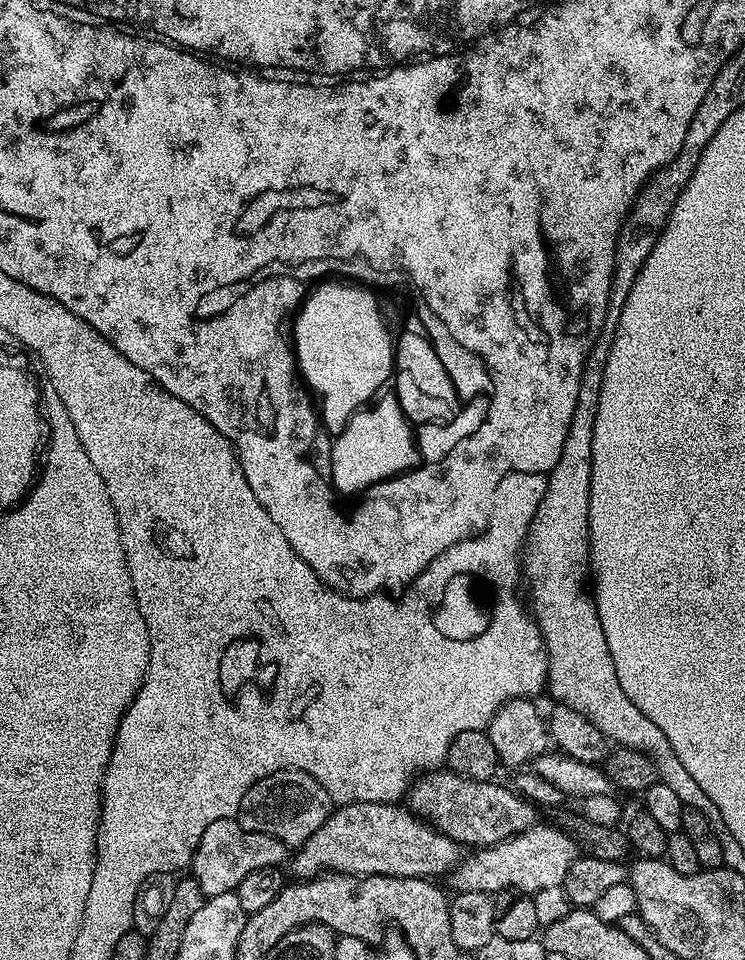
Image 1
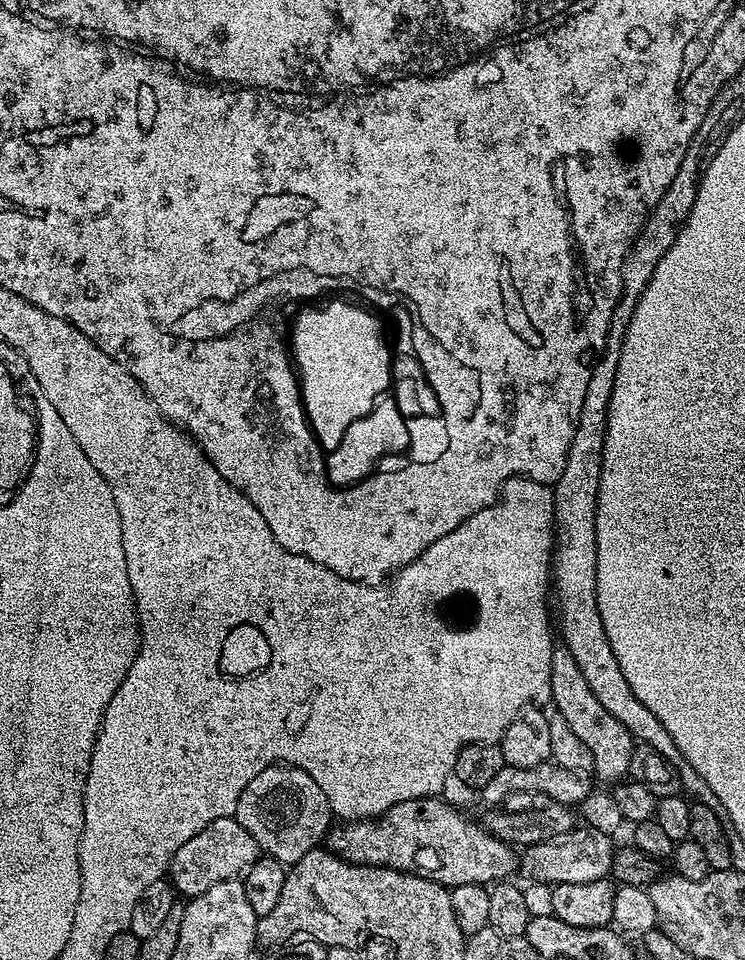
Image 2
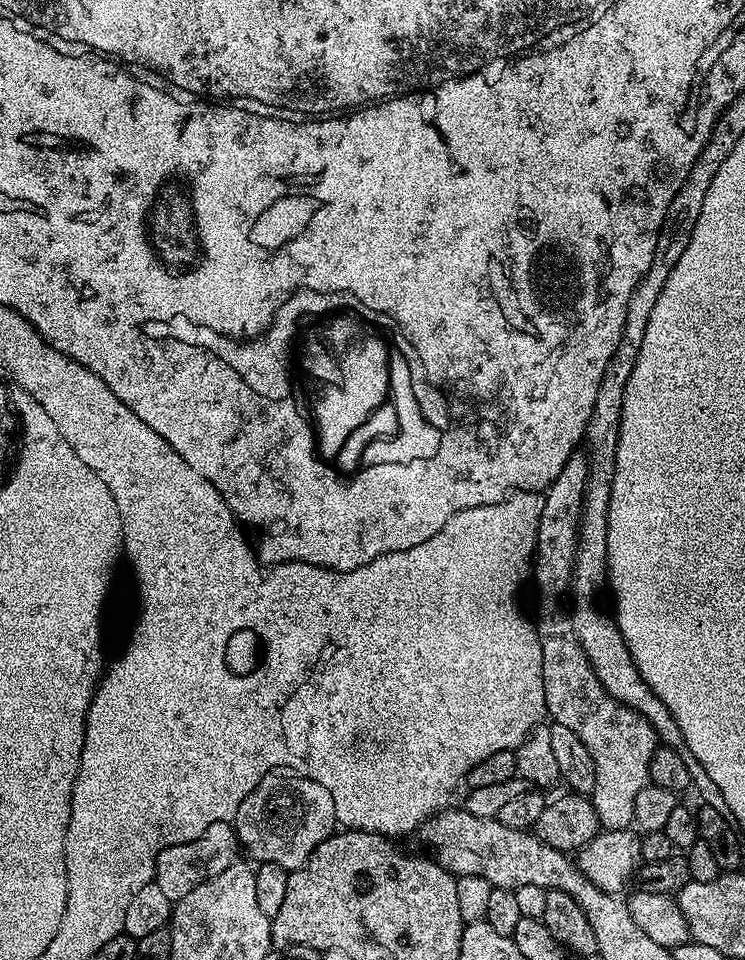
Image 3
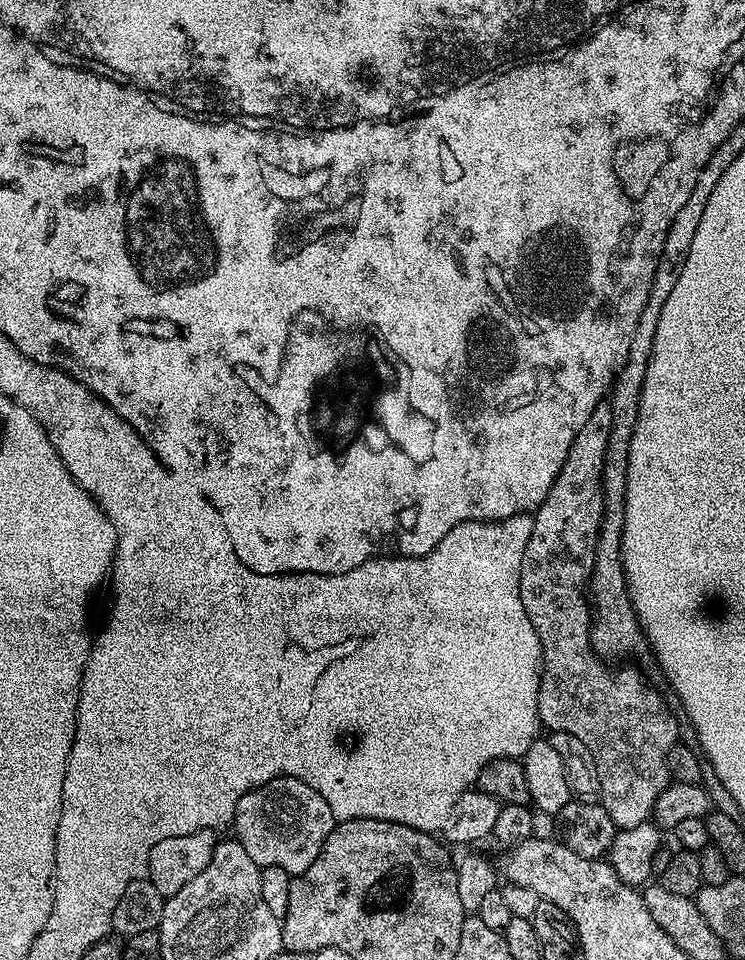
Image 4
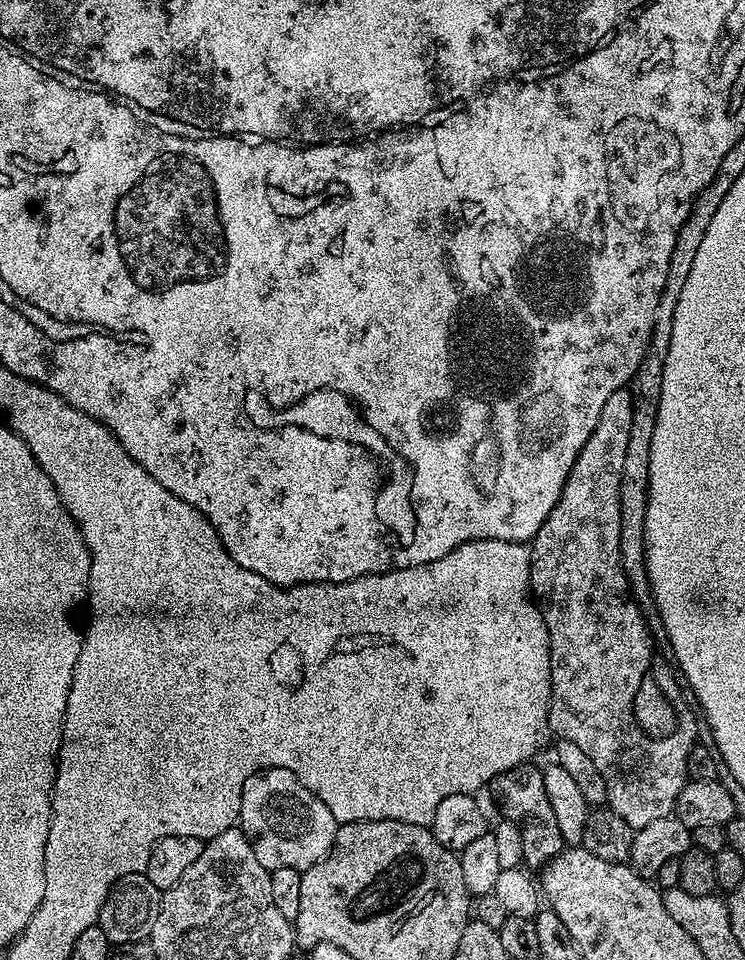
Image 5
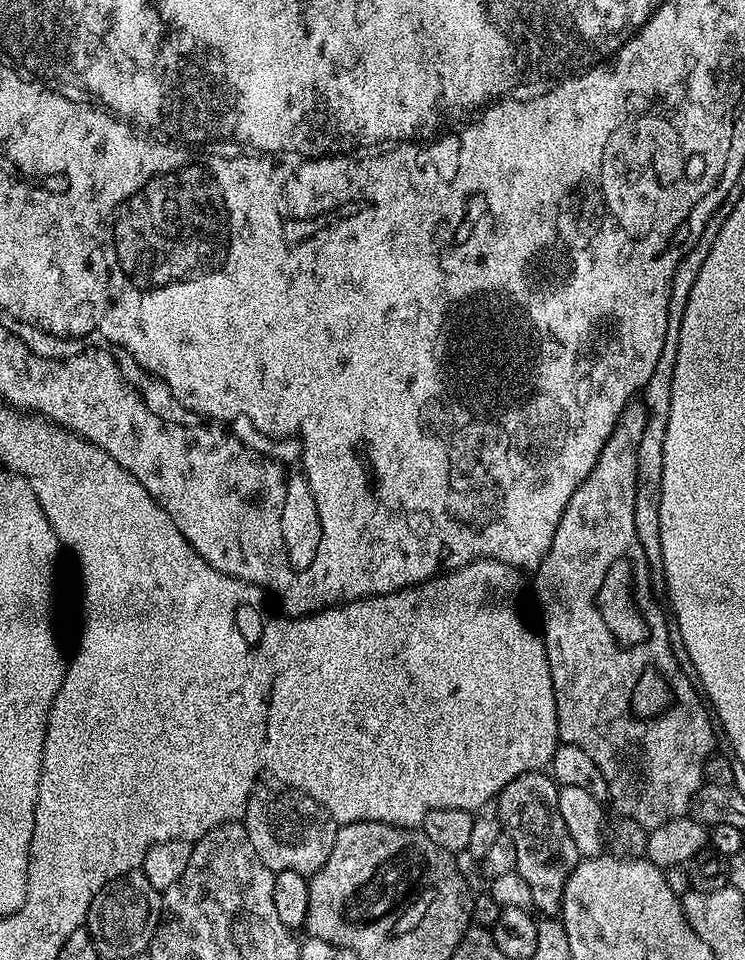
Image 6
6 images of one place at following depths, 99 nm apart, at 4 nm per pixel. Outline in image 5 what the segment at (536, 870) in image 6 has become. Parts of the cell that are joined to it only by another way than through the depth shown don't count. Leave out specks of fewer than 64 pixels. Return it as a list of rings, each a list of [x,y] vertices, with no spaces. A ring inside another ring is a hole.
[[[529,762],[527,764],[519,764],[518,766],[514,766],[510,770],[506,770],[502,774],[498,774],[494,777],[494,779],[492,779],[490,791],[492,791],[493,802],[496,803],[498,807],[500,807],[499,815],[503,817],[503,819],[509,820],[510,822],[514,822],[520,828],[520,833],[522,834],[522,854],[524,855],[524,864],[527,865],[529,869],[540,870],[543,869],[544,865],[551,862],[552,859],[554,859],[558,853],[563,852],[566,845],[564,839],[562,838],[562,834],[558,830],[558,818],[556,815],[554,815],[554,810],[550,806],[550,798],[546,794],[546,782],[544,781],[543,771],[541,771],[539,767],[536,769],[534,765],[535,763],[532,762]]]

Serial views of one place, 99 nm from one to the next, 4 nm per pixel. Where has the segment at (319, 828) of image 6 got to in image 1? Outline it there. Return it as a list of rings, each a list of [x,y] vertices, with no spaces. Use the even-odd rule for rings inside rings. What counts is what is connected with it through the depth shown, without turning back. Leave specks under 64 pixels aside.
[[[286,768],[254,782],[250,790],[246,790],[235,819],[247,832],[270,834],[270,838],[278,838],[278,842],[299,846],[318,830],[318,826],[322,826],[322,822],[326,822],[333,811],[332,799],[313,776],[296,768]]]

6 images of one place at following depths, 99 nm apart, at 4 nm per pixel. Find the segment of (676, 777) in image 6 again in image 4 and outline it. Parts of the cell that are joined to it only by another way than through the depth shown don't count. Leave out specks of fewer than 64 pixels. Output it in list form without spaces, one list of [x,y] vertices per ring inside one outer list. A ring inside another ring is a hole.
[[[605,402],[590,414],[586,426],[582,426],[574,442],[570,442],[566,462],[558,478],[554,478],[550,494],[532,516],[534,530],[530,530],[530,542],[526,542],[526,554],[522,554],[520,597],[544,655],[544,671],[540,673],[538,690],[541,725],[548,728],[549,733],[574,734],[574,738],[586,742],[590,754],[594,754],[594,763],[598,765],[600,803],[617,829],[622,829],[649,823],[658,796],[669,786],[668,759],[681,738],[680,724],[668,709],[667,702],[658,693],[644,690],[648,684],[643,680],[643,674],[632,668],[612,669],[592,648],[593,619],[586,589],[594,576],[592,567],[598,564],[600,527],[604,521],[604,463],[611,429],[612,406]]]

